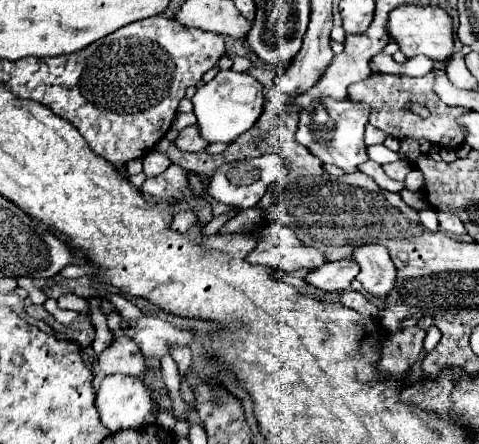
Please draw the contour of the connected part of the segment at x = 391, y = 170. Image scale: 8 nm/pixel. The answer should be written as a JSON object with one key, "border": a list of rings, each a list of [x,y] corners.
{"border":[[[398,160],[398,162],[392,162],[392,164],[384,164],[384,172],[390,176],[390,178],[394,178],[394,180],[404,180],[406,178],[406,174],[412,170],[412,166],[408,164],[408,162],[404,162],[404,160]]]}

